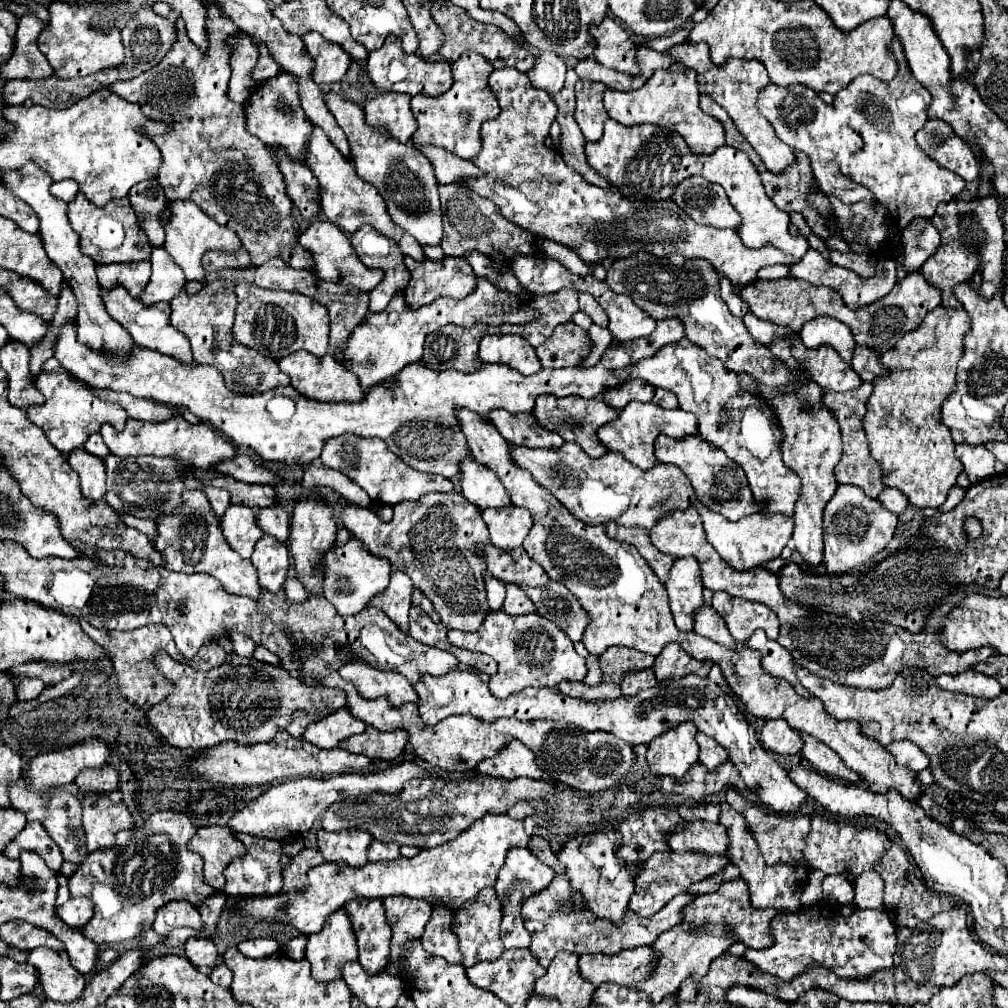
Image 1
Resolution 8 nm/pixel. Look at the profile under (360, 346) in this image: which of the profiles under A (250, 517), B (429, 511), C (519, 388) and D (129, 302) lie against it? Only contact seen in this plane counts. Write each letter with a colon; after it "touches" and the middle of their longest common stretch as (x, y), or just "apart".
A: apart
B: apart
C: touches (404, 368)
D: apart

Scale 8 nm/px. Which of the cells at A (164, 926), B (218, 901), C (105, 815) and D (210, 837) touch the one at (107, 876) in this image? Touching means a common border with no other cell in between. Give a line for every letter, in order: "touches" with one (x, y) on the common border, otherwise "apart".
A: touches (171, 901)
B: touches (206, 898)
C: touches (115, 840)
D: touches (201, 860)

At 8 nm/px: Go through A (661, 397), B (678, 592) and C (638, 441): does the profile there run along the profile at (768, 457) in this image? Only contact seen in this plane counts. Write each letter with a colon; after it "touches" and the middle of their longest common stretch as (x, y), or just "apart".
A: touches (671, 392)
B: apart
C: touches (693, 414)

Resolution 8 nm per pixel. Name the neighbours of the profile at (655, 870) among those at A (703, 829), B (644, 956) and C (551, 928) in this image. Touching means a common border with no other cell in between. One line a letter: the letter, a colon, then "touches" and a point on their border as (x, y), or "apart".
A: touches (696, 852)
B: apart
C: touches (658, 910)

